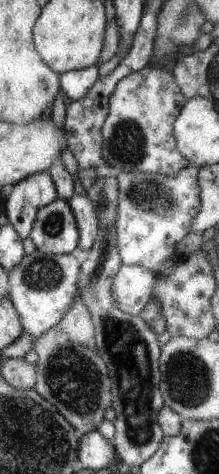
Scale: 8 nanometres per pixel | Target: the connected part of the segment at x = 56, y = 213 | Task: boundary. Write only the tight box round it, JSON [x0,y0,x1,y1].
[30,198,80,255]

